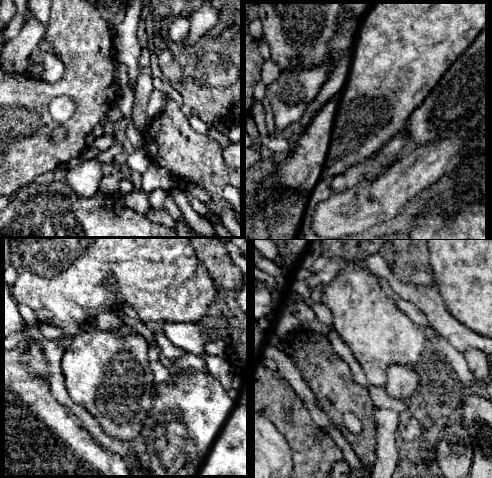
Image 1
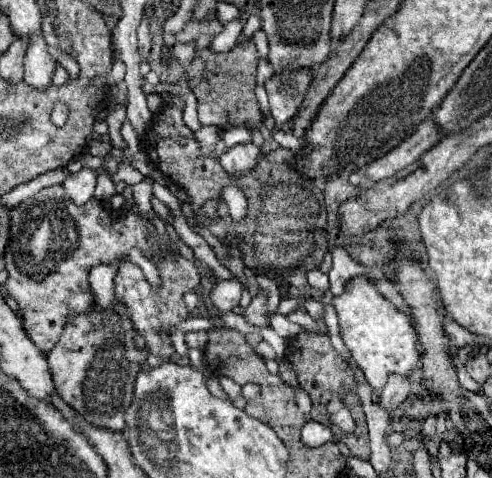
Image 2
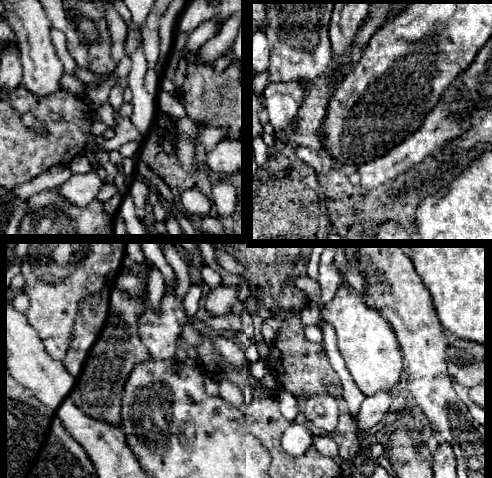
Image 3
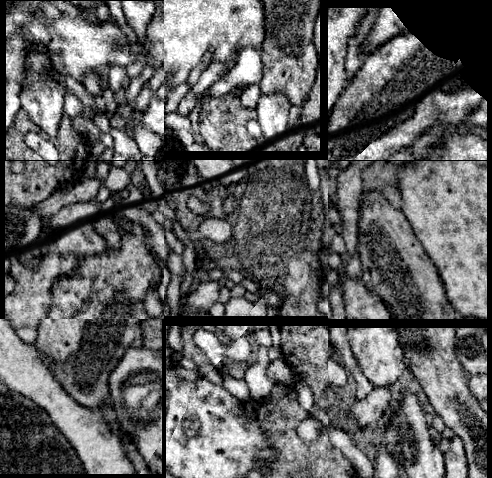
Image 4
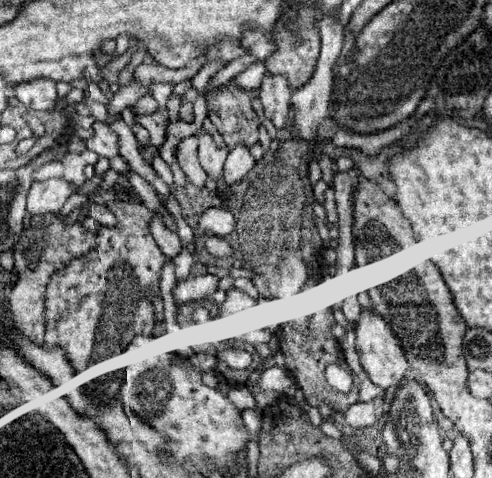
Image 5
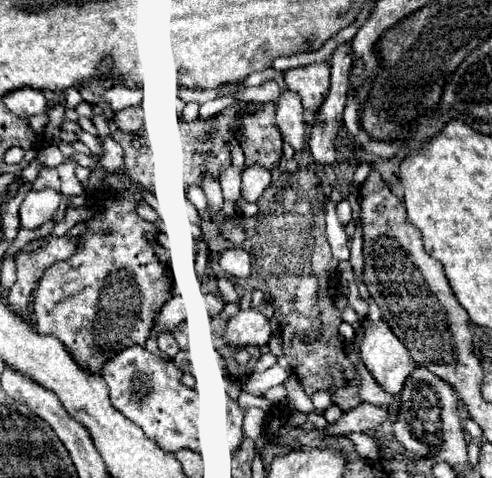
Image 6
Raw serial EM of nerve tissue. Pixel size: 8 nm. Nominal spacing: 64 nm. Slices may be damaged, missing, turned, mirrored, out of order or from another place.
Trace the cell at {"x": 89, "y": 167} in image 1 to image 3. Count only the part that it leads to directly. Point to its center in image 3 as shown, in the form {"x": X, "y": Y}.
{"x": 81, "y": 190}

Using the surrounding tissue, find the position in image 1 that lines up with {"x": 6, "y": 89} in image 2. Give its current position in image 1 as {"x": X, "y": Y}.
{"x": 5, "y": 88}

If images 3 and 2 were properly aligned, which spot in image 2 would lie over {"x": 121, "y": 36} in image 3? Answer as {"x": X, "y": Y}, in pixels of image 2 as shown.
{"x": 115, "y": 37}

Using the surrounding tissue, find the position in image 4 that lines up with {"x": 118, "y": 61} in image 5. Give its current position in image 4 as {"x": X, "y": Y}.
{"x": 129, "y": 93}

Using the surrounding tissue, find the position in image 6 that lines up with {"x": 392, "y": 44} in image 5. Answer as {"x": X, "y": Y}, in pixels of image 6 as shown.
{"x": 405, "y": 57}

